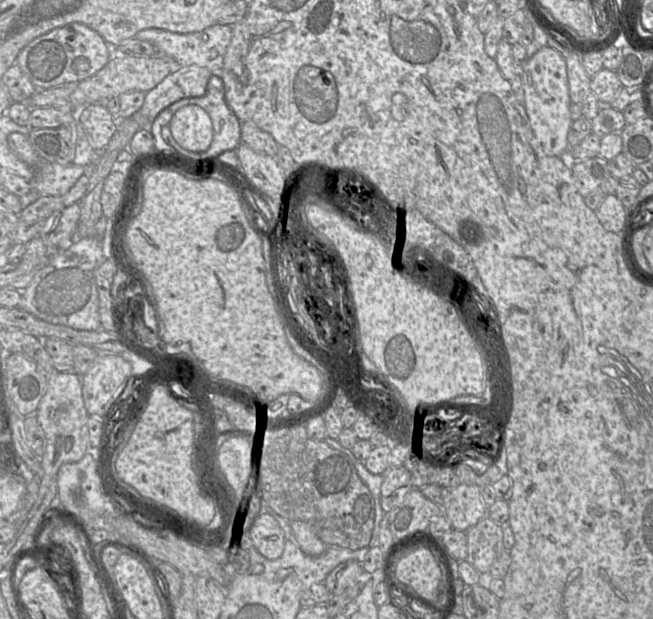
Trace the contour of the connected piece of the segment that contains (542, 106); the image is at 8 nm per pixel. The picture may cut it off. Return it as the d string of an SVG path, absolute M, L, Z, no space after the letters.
M548 44L522 63L521 86L524 107L534 137L547 155L561 156L568 150L567 136L572 124L566 62L556 45Z

